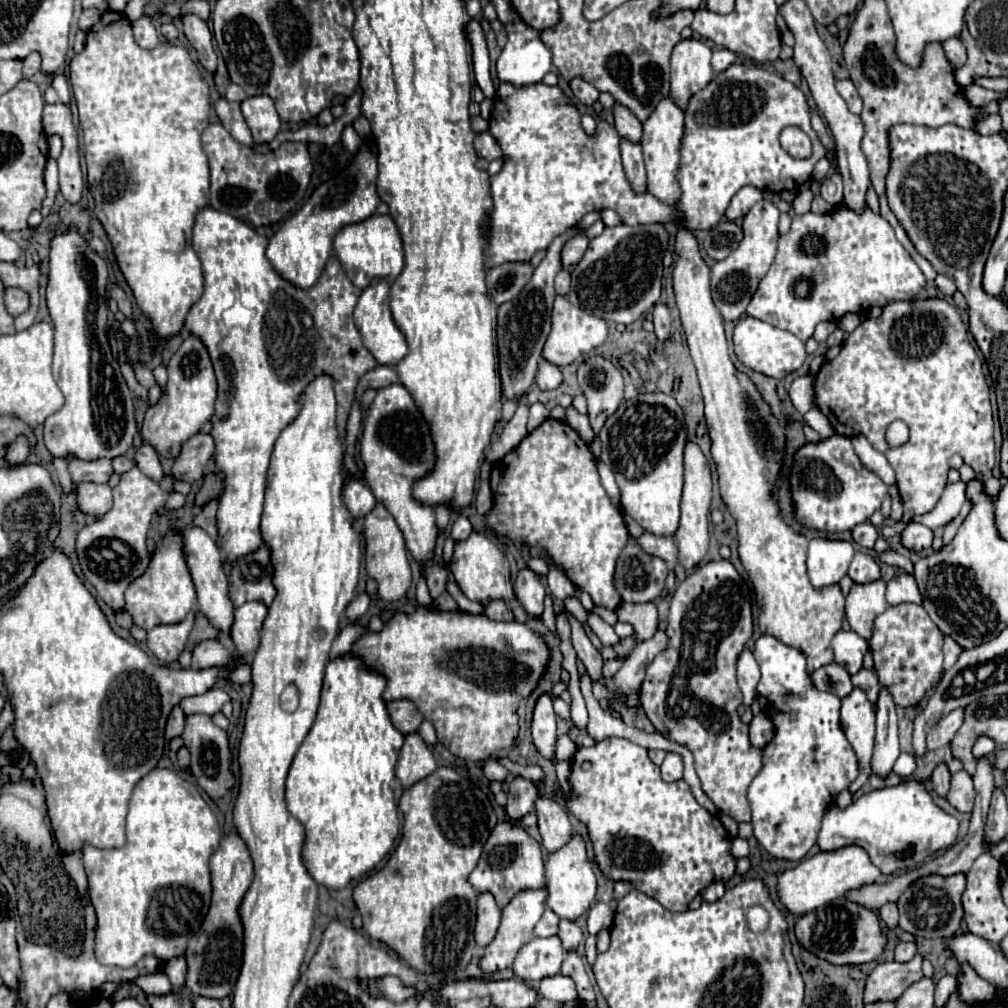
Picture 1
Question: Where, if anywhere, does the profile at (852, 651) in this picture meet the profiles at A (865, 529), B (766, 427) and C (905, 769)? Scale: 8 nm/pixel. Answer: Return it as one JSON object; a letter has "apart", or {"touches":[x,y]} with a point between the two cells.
{"A":"apart","B":{"touches":[831,642]},"C":"apart"}

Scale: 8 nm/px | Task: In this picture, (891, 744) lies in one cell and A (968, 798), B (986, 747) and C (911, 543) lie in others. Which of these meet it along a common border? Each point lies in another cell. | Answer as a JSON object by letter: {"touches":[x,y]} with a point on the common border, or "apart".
{"A":"apart","B":"apart","C":"apart"}

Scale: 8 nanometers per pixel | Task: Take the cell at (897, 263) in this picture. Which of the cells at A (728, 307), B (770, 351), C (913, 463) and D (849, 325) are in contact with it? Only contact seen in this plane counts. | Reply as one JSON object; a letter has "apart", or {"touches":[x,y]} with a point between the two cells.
{"A":{"touches":[763,275]},"B":{"touches":[777,327]},"C":{"touches":[899,300]},"D":{"touches":[852,312]}}

